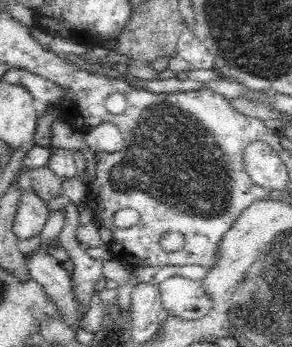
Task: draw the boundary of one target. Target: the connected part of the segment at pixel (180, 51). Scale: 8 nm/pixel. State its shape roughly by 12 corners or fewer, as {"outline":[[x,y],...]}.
{"outline":[[183,21],[177,58],[189,70],[214,69],[215,57]]}

